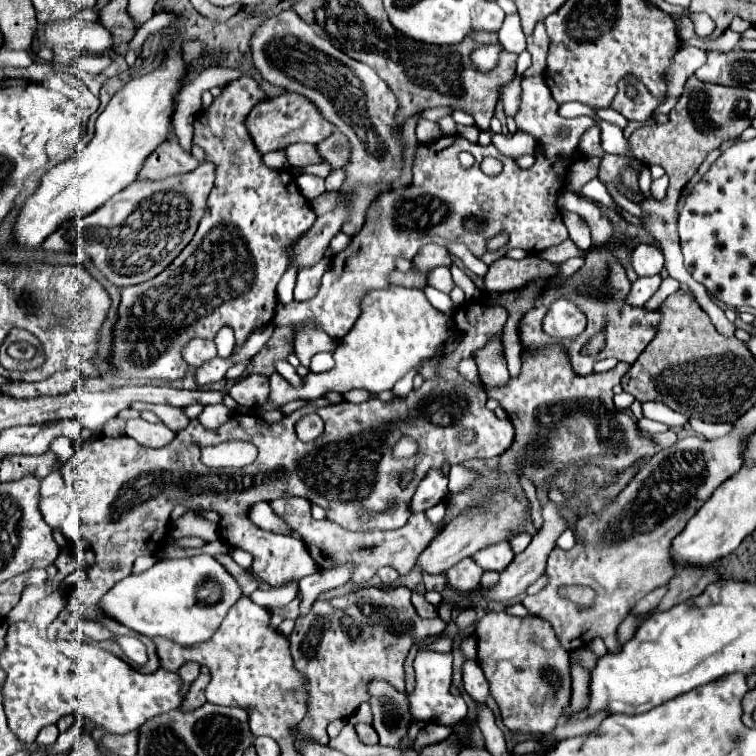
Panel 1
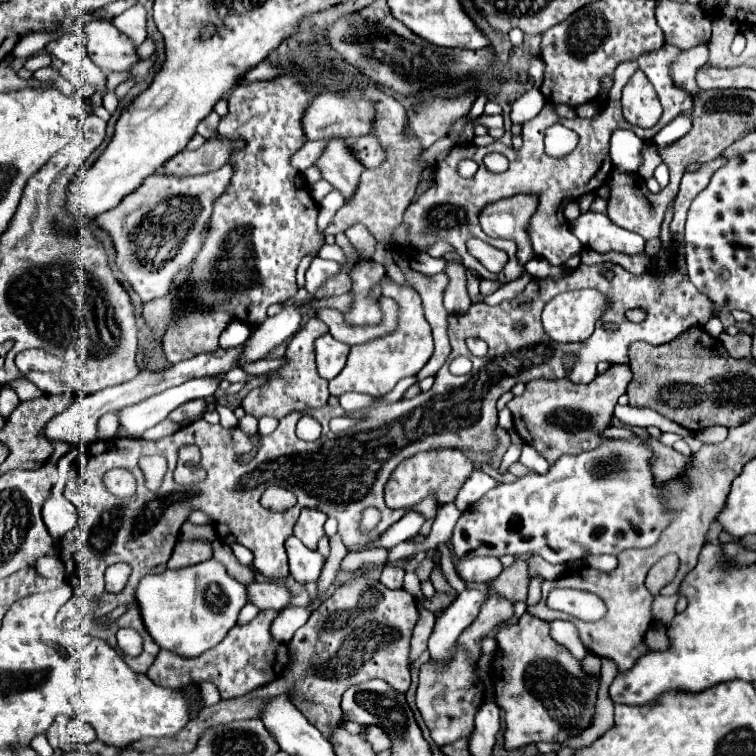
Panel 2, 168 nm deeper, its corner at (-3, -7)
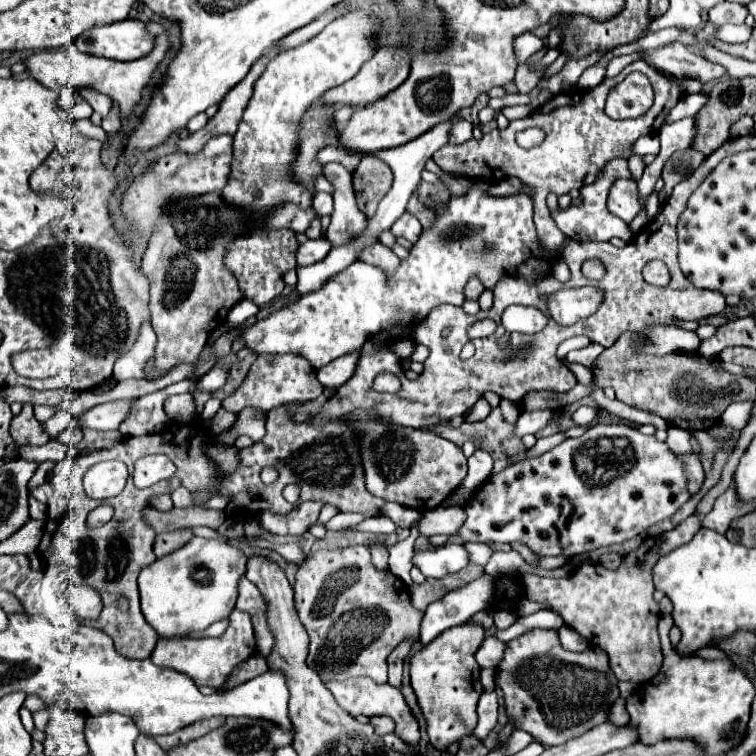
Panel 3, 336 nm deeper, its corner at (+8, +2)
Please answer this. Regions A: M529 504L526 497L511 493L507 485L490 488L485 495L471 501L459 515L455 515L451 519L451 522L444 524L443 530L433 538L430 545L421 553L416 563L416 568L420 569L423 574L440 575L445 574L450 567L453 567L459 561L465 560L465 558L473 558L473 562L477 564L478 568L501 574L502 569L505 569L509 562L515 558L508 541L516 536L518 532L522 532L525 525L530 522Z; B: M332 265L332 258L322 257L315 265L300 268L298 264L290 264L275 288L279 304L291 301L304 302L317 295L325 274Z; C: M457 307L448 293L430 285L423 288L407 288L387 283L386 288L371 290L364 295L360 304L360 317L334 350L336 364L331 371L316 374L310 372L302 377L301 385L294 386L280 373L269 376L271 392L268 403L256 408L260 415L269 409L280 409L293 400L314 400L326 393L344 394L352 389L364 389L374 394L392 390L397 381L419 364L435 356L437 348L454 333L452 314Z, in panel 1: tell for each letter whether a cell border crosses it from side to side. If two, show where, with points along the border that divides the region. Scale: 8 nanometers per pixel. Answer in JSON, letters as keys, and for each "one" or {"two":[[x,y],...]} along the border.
{"A":{"two":[[507,542],[495,543],[489,547],[482,548],[472,557]]},"B":{"two":[[300,268],[295,277],[296,281],[293,291],[295,299]]},"C":{"two":[[421,288],[424,296],[438,310],[451,316]]}}

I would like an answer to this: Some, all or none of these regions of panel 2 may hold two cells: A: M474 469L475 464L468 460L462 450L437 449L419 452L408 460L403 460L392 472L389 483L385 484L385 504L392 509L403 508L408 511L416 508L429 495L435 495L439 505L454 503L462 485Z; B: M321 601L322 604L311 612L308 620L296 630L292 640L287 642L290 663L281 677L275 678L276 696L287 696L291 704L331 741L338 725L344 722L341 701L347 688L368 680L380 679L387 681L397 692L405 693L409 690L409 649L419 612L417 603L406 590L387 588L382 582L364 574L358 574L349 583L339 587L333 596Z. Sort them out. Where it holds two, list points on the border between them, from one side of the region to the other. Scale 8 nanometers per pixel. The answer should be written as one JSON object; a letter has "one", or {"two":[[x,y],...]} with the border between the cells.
{"A":"one","B":"one"}

